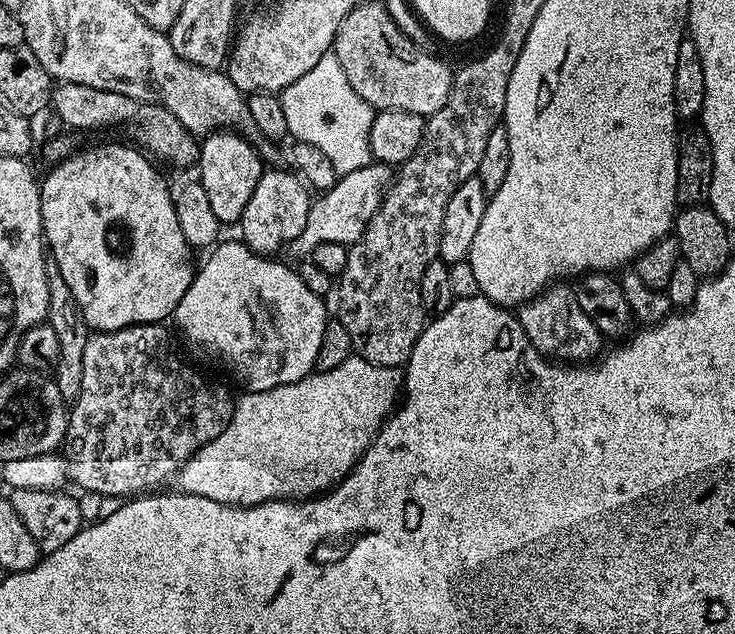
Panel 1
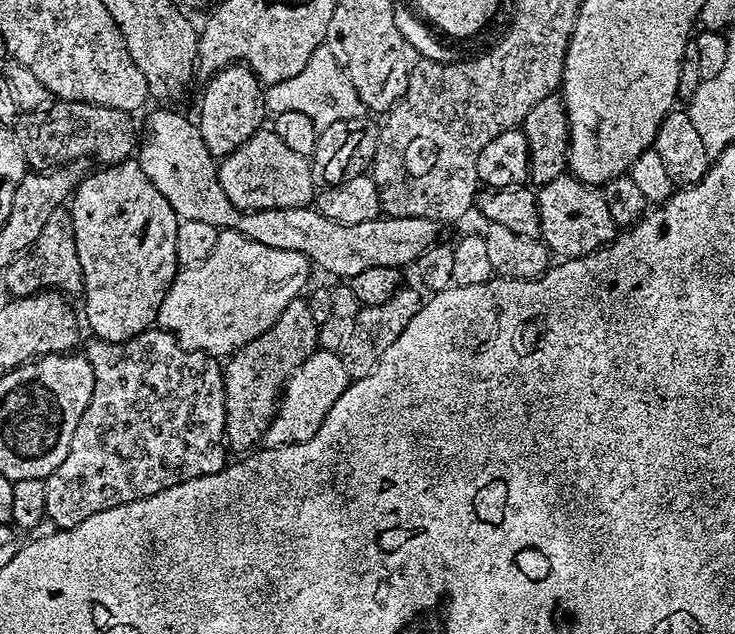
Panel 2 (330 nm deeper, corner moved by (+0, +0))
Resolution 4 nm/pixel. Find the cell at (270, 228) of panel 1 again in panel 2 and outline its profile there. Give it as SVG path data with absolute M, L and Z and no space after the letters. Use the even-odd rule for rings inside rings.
M274 130L255 132L240 149L219 161L218 171L226 198L241 210L260 212L266 208L306 208L314 200L311 163L302 154L294 154Z

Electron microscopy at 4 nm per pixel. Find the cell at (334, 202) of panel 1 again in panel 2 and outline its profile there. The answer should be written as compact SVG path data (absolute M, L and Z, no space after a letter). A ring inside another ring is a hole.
M221 231L214 250L201 264L177 271L156 324L174 333L176 341L192 352L231 357L269 332L296 295L309 287L307 274L296 272L300 262L301 257L290 250L271 248L240 232Z

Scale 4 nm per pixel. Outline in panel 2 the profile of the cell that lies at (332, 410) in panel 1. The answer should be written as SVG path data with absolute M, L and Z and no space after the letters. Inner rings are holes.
M323 350L313 352L284 385L277 410L264 431L263 439L272 446L301 444L312 440L314 434L318 434L324 419L330 414L330 406L334 406L334 402L342 398L349 383L350 377L344 365L343 355Z

